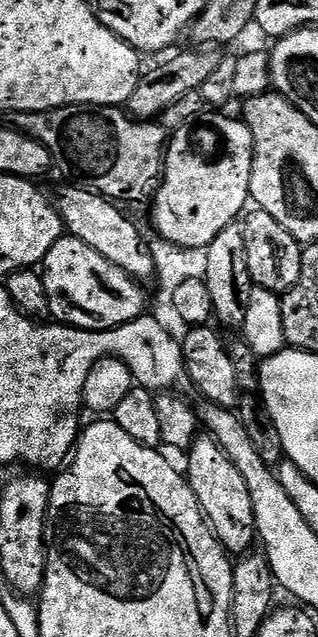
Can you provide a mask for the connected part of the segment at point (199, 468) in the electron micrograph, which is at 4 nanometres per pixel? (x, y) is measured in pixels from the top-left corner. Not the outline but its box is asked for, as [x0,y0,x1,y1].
[186,435,257,555]

